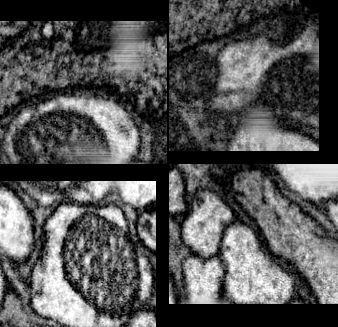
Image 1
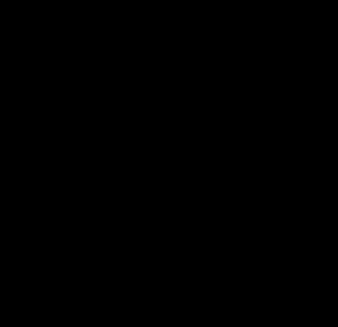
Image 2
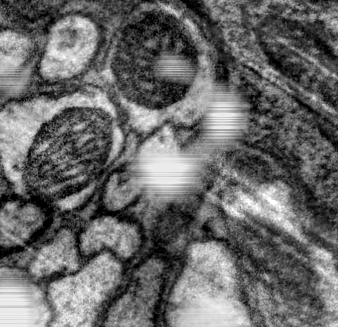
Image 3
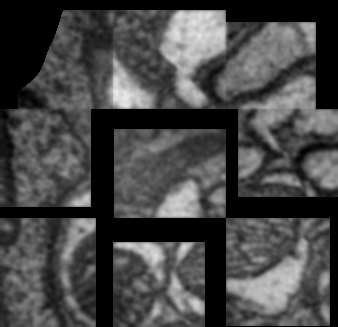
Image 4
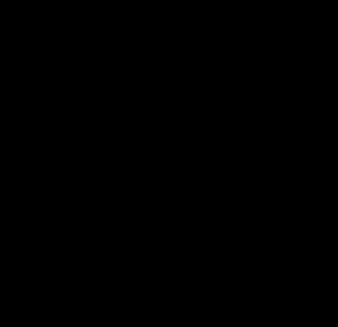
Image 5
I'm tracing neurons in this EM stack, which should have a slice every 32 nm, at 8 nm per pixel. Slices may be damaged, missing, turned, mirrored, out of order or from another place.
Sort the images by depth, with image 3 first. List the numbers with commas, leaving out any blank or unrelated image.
3, 4, 1

